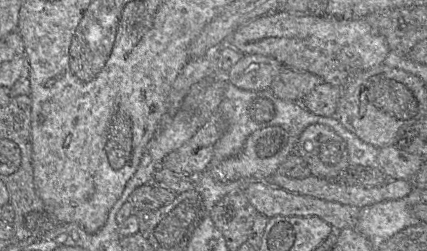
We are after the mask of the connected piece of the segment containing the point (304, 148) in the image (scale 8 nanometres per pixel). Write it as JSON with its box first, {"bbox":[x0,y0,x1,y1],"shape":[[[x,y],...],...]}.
{"bbox":[296,123,349,180],"shape":[[[314,123],[297,139],[296,152],[308,164],[311,175],[334,180],[349,166],[345,141],[330,127]]]}

